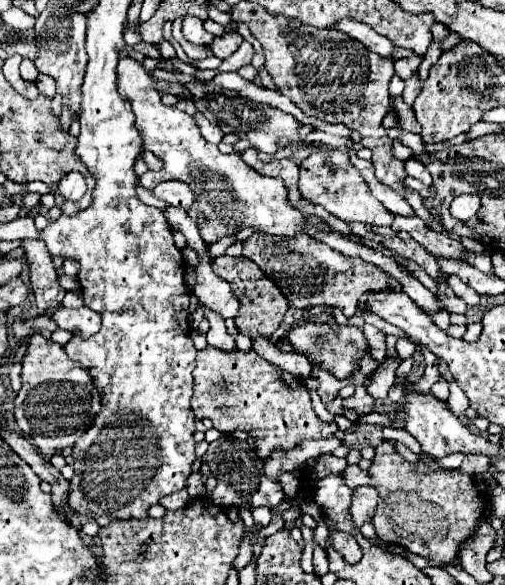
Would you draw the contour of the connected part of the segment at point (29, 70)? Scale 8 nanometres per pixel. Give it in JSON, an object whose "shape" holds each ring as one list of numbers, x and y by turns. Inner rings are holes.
{"shape":[[23,60,19,70,21,70,21,78,23,78,23,80,27,80,27,82,35,82,35,80,37,80,37,76,39,76,39,72,35,70,35,66,33,66,33,62,31,62,31,60]]}

